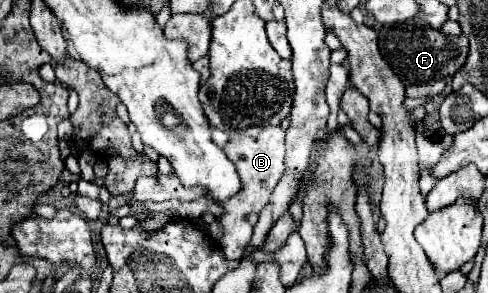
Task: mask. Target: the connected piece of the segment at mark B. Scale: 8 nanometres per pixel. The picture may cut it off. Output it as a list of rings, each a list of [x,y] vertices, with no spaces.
[[[271,126],[271,128],[265,128],[257,138],[233,134],[229,144],[223,150],[235,162],[241,182],[243,182],[243,190],[237,196],[233,196],[231,200],[221,202],[223,216],[219,222],[223,226],[223,236],[221,236],[219,244],[221,244],[223,254],[227,256],[227,260],[241,260],[243,250],[253,234],[253,226],[245,220],[245,216],[251,212],[263,210],[263,206],[269,202],[269,194],[273,192],[279,178],[283,176],[283,170],[285,170],[285,164],[283,164],[283,160],[285,160],[285,130],[281,126]]]

